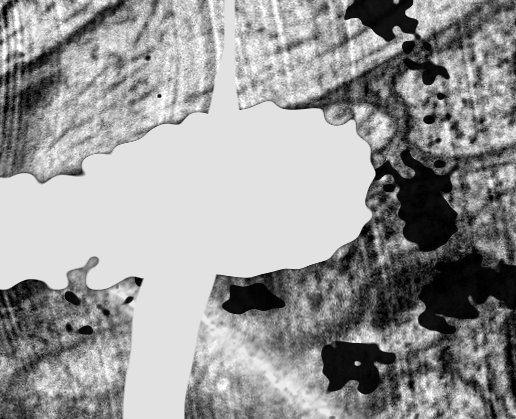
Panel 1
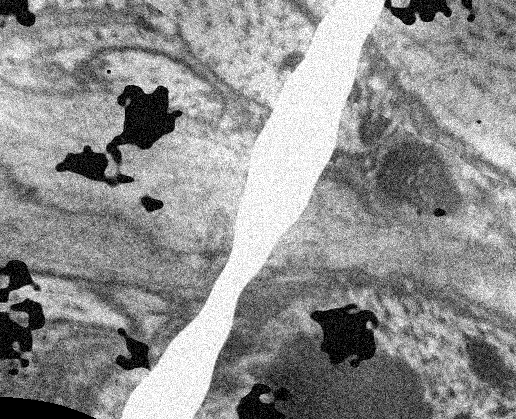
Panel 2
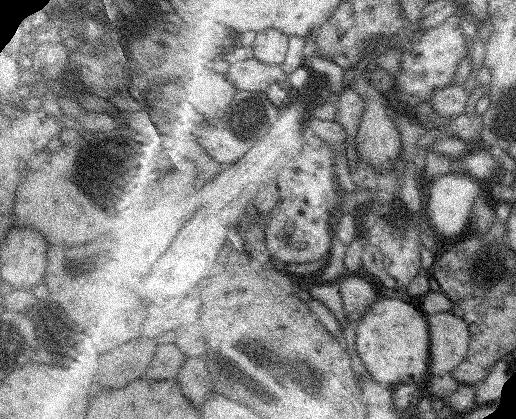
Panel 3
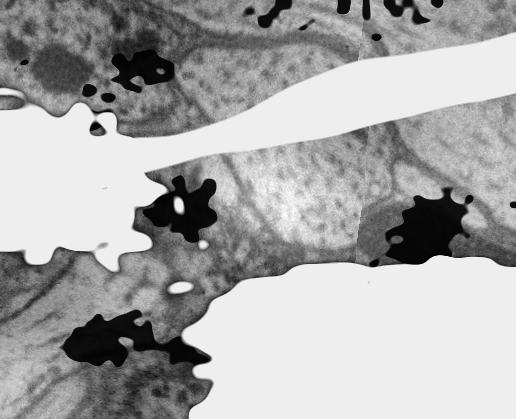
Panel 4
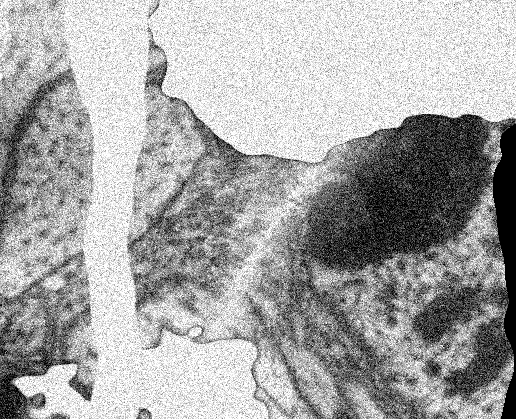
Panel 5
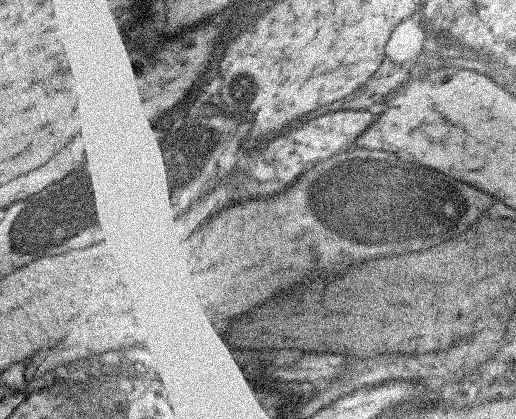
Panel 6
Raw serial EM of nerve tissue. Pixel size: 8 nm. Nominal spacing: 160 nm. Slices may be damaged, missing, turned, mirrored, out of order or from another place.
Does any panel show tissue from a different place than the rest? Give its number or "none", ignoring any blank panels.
3

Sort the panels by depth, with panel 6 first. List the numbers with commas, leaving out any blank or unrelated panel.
6, 2, 5, 4, 1

